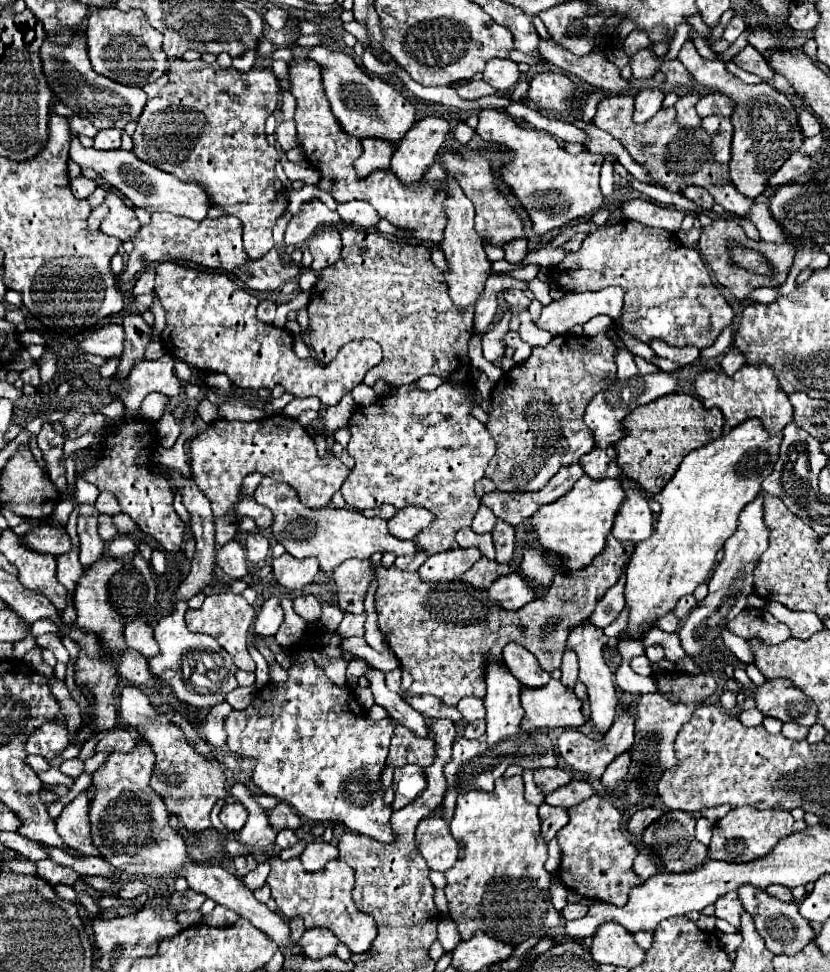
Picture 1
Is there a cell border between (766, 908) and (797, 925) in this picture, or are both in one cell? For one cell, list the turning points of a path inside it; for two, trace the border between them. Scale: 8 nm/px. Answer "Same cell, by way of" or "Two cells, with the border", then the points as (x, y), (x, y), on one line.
Same cell, by way of (791, 913)

